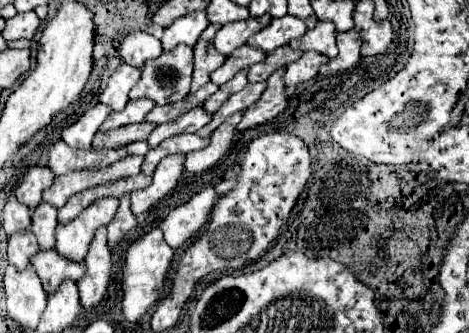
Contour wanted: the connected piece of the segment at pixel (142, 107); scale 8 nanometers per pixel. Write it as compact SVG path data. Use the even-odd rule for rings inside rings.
M139 98L139 100L129 100L127 106L121 112L111 112L109 118L103 122L101 130L113 130L117 126L127 126L127 124L135 124L135 122L143 122L145 116L151 112L151 108L155 106L153 100L149 98Z

